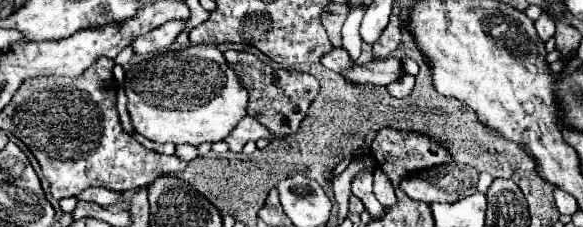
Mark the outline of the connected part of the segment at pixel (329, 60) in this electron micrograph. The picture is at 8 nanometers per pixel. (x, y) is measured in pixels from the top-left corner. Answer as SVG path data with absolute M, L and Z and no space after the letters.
M332 48L328 54L324 54L322 58L320 58L320 62L326 66L326 68L330 68L330 70L334 70L334 72L342 72L342 70L346 70L346 66L352 66L354 62L348 58L348 54L346 54L346 50L344 48Z

